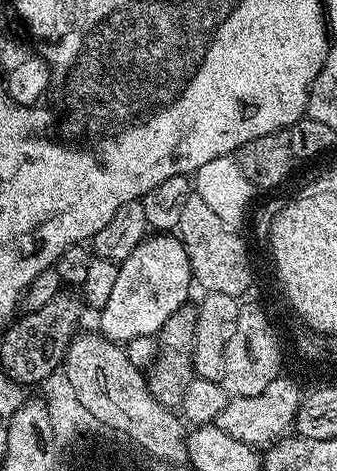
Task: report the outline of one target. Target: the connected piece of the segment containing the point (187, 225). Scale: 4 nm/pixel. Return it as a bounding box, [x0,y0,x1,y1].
[176,193,250,297]

